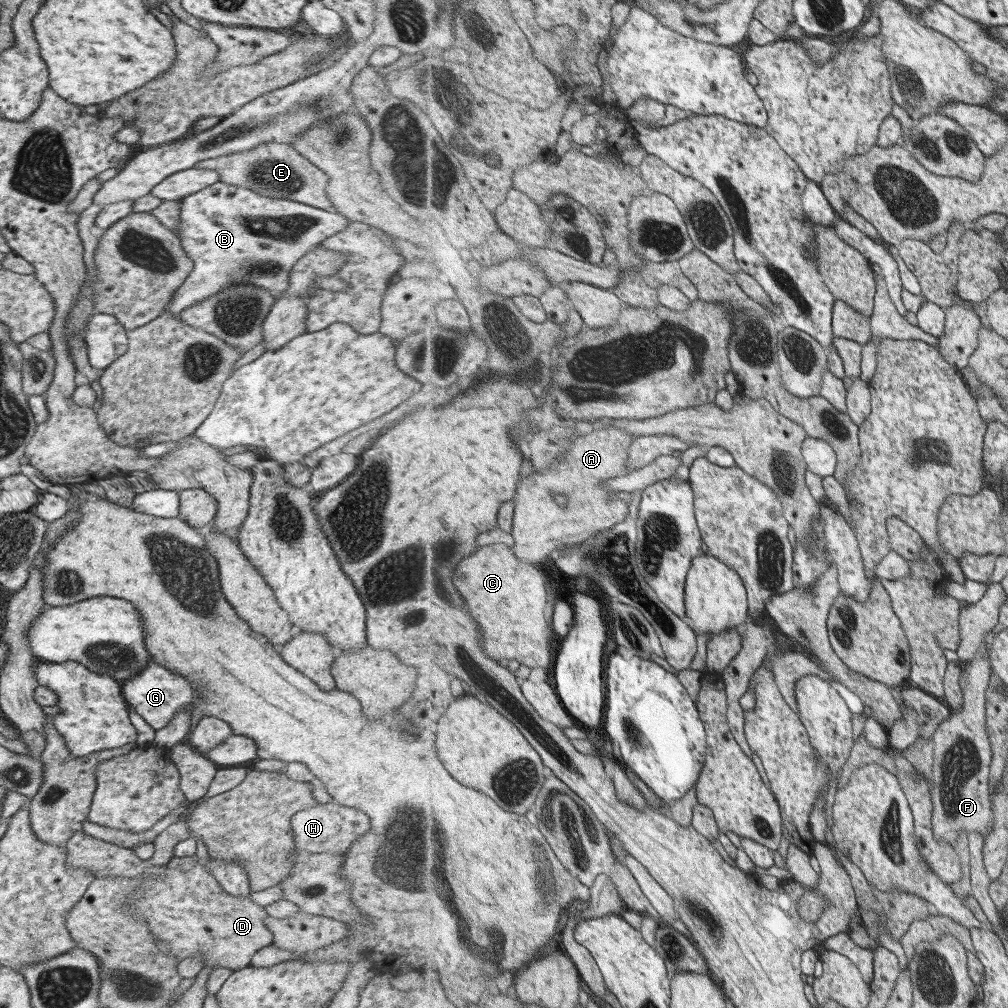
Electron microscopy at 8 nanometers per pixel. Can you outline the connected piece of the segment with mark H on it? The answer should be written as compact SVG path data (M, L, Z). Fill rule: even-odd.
M317 802L309 808L303 808L290 818L294 848L311 854L318 852L344 854L350 844L369 830L369 819L357 808L343 807L335 802Z

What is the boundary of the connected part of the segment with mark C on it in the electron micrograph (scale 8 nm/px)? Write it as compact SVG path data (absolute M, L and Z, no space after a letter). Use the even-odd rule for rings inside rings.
M489 544L465 558L457 576L453 576L461 596L469 600L469 608L483 630L485 652L499 662L517 661L533 669L547 668L553 662L549 642L549 620L547 620L547 576L534 562L520 559L514 547L508 544Z

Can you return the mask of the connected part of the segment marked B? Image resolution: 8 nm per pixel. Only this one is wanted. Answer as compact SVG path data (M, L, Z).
M221 182L178 202L181 220L178 239L193 266L163 310L174 316L230 284L252 284L275 296L283 293L288 287L288 272L297 260L314 245L343 231L349 222L337 210L331 212L296 201L263 197Z

